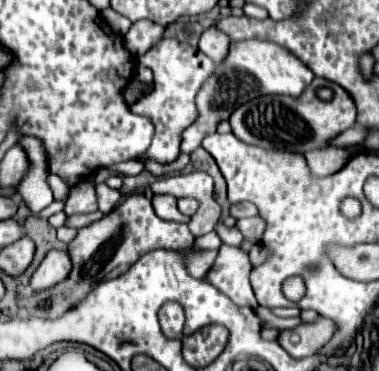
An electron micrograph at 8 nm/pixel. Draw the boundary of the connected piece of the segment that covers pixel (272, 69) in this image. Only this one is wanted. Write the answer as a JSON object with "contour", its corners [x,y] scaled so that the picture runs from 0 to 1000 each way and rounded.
{"contour":[[[641,108],[615,113],[604,124],[599,151],[588,167],[567,183],[567,194],[541,216],[520,253],[520,323],[488,345],[478,410],[504,415],[515,399],[530,394],[530,377],[562,356],[573,356],[573,340],[583,323],[599,323],[625,286],[646,280],[652,270],[668,270],[678,259],[699,253],[752,253],[752,259],[789,259],[815,226],[831,199],[763,135],[747,124],[731,124],[720,113],[694,108]]]}

